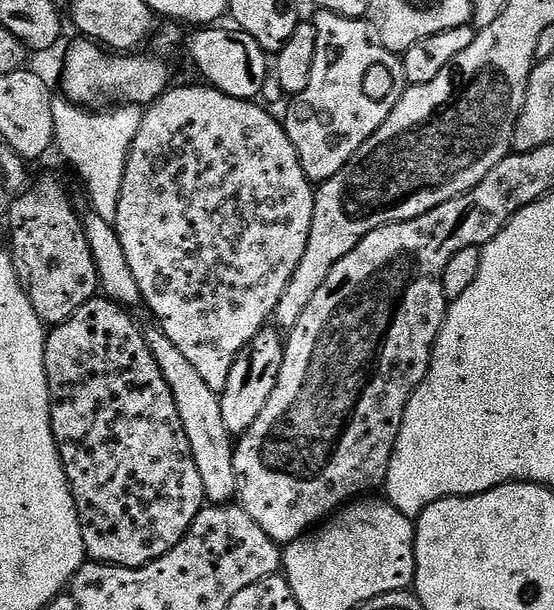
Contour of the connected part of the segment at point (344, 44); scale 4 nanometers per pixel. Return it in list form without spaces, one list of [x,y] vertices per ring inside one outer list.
[[[333,12],[315,13],[310,22],[316,28],[316,49],[314,66],[310,70],[310,82],[302,94],[291,97],[288,113],[282,116],[282,123],[290,142],[298,150],[302,170],[313,182],[323,182],[342,166],[350,162],[353,154],[376,133],[402,98],[406,87],[404,61],[399,55],[386,50],[374,35],[374,29],[367,19],[346,18]]]

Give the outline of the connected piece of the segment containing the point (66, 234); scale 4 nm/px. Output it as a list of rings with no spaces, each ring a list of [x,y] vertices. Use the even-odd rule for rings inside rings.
[[[44,176],[35,184],[36,181],[19,193],[8,208],[8,232],[12,235],[10,255],[22,290],[26,298],[30,298],[30,306],[34,306],[34,314],[38,314],[45,326],[55,326],[69,320],[82,305],[93,300],[100,288],[100,279],[92,251],[86,242],[84,221],[81,213],[72,209],[67,190],[52,176]]]

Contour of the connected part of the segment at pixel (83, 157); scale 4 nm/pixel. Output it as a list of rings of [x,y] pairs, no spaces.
[[[67,98],[53,103],[55,147],[76,167],[78,175],[88,187],[92,199],[91,211],[96,212],[107,224],[115,225],[118,214],[118,198],[122,194],[122,178],[128,161],[128,151],[132,149],[134,134],[144,117],[136,106],[116,106],[111,110],[89,110],[73,104]]]

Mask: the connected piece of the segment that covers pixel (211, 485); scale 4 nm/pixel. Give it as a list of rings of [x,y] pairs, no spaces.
[[[159,326],[143,329],[146,342],[154,354],[154,362],[158,362],[158,370],[162,370],[162,378],[166,378],[166,386],[170,386],[170,394],[174,394],[174,406],[178,406],[178,418],[182,418],[182,430],[186,430],[186,438],[190,438],[190,450],[194,454],[194,466],[198,466],[198,474],[202,477],[204,499],[209,505],[224,506],[236,500],[236,479],[234,478],[234,437],[226,430],[226,421],[222,419],[222,406],[217,392],[206,386],[198,370],[166,338]]]

